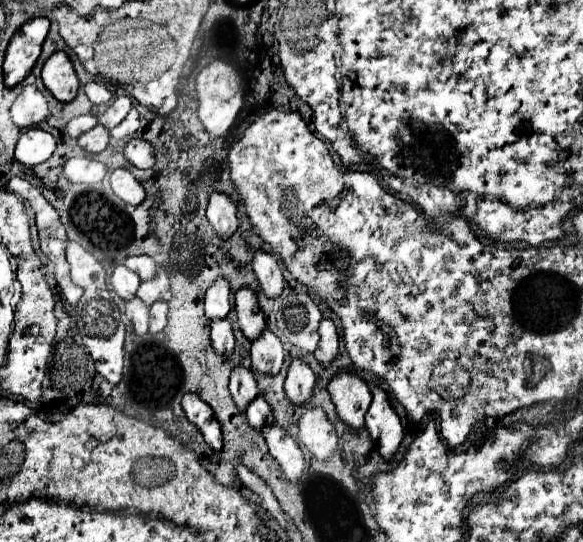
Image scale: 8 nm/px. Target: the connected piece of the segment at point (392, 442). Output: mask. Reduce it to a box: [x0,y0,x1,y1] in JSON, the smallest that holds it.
[365,388,403,462]

